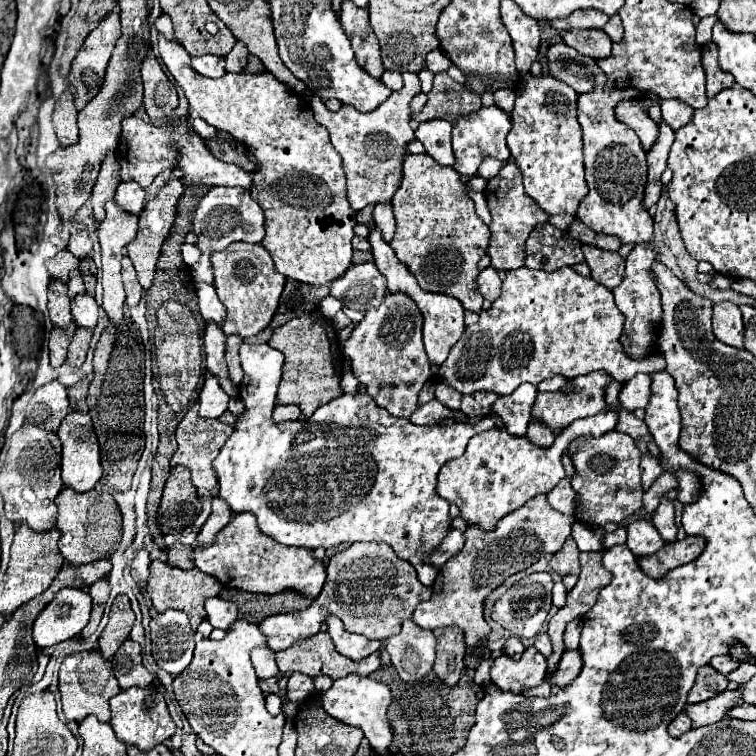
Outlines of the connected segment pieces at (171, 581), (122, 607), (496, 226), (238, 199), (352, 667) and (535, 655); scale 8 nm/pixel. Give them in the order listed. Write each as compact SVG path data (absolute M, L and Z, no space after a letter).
M153 560L149 564L149 582L147 582L147 592L151 596L151 602L153 602L153 608L157 612L165 612L167 608L175 608L175 610L181 610L189 616L191 620L191 626L193 630L201 624L201 620L205 618L205 600L209 596L219 596L219 590L221 590L221 584L209 576L209 574L203 574L201 570L193 568L193 570L177 570L161 560Z
M123 594L117 596L111 606L109 622L99 636L99 650L105 658L111 658L119 650L119 646L129 638L133 622L135 622L135 614L131 610L129 598Z
M507 162L501 172L487 182L485 198L489 202L491 210L491 242L487 248L487 254L491 258L491 266L499 272L511 272L525 264L525 242L533 228L539 224L545 224L549 220L549 214L545 214L541 208L537 208L537 202L525 194L523 188L523 176L521 168L515 162Z
M215 186L209 188L209 192L199 200L191 232L197 236L195 246L201 250L199 260L193 264L193 278L195 282L213 282L211 254L227 250L231 242L259 242L265 236L263 212L245 188Z
M319 632L319 634L315 634L311 640L301 642L301 644L295 644L293 648L289 648L289 650L285 650L285 652L279 652L279 654L277 654L277 666L279 666L279 670L281 670L283 674L303 672L303 674L313 676L313 678L325 674L325 676L331 676L333 680L337 680L337 678L343 678L343 676L347 676L347 674L351 674L351 672L357 672L359 676L369 676L371 672L375 672L375 670L381 666L381 662L379 662L379 652L373 652L371 656L367 656L367 658L363 658L363 660L359 660L359 662L353 662L353 660L341 656L341 654L335 650L333 640L331 640L331 636L329 636L327 632Z
M529 646L519 662L509 660L509 656L503 654L495 658L495 664L491 668L491 680L503 690L521 694L523 688L539 686L545 680L545 666L545 656L539 654L535 646Z

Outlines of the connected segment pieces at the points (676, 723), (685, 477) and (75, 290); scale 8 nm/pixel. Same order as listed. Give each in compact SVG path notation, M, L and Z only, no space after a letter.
M681 712L681 714L667 726L667 730L669 730L669 736L679 738L679 736L685 734L687 730L691 730L691 720L689 720L689 716L685 716L685 712Z
M671 470L673 476L677 478L677 500L685 506L685 504L691 504L693 500L699 498L701 494L701 480L695 472L691 470Z
M73 270L73 272L69 274L67 286L69 286L69 296L71 296L71 298L77 296L77 294L85 294L85 286L83 286L83 278L81 278L81 272L79 272L79 270Z

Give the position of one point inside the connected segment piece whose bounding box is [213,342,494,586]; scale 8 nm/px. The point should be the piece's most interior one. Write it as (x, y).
(351, 473)

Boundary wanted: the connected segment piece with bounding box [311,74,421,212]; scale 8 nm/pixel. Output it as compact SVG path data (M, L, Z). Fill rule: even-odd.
M403 74L403 82L405 86L399 92L393 92L379 108L369 114L357 112L353 106L341 106L341 110L329 112L321 98L315 96L311 100L315 120L329 130L331 144L343 158L343 170L347 176L347 200L355 212L367 204L389 204L401 184L405 146L415 140L415 132L409 124L409 102L421 90L417 74Z

